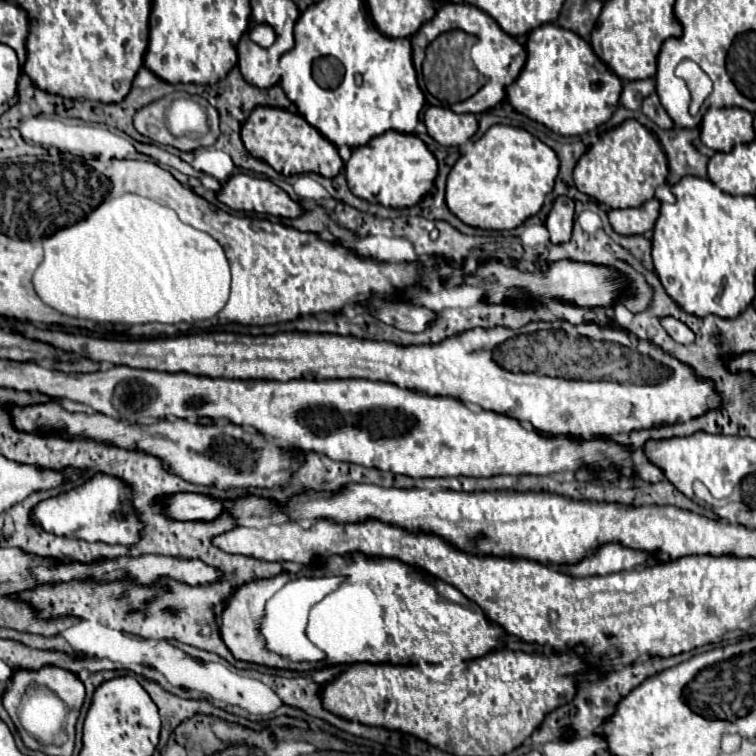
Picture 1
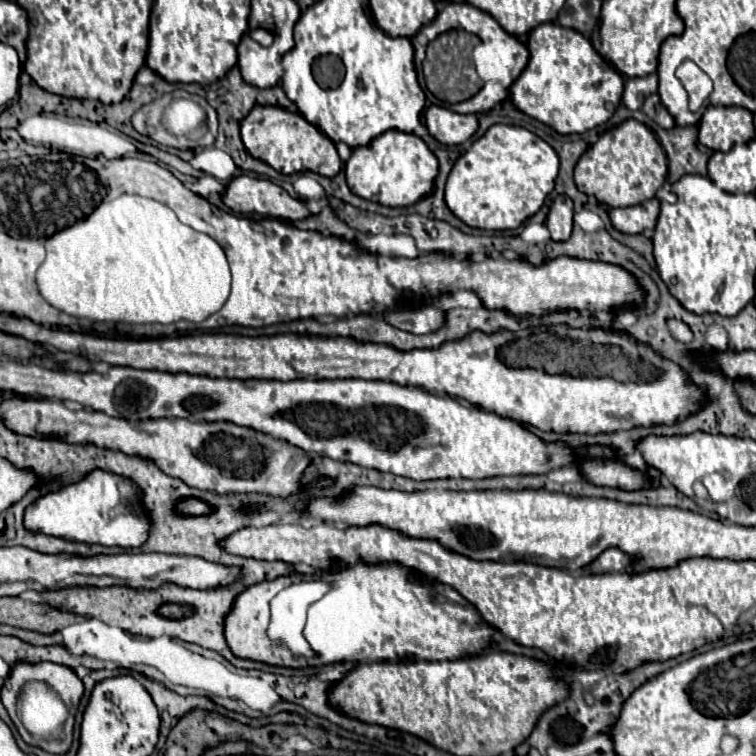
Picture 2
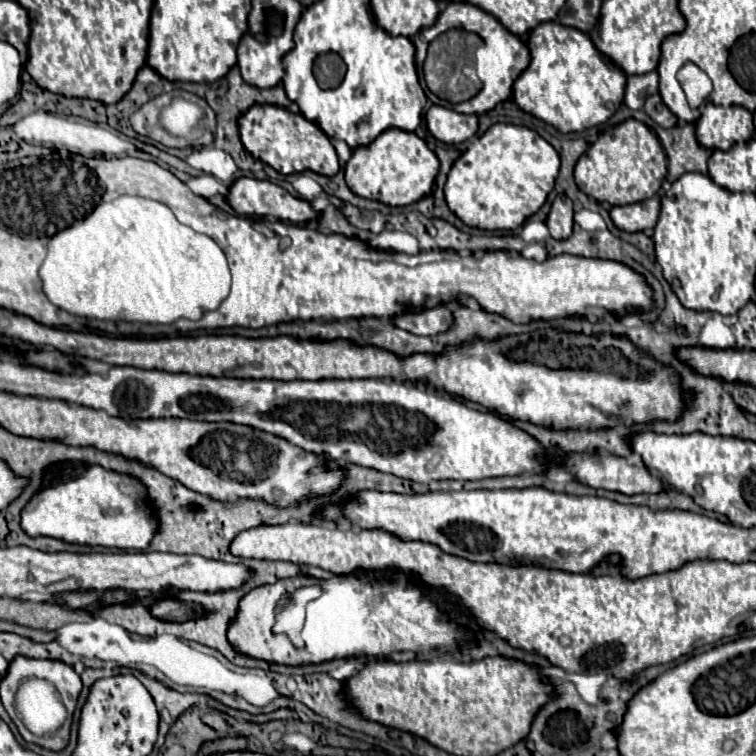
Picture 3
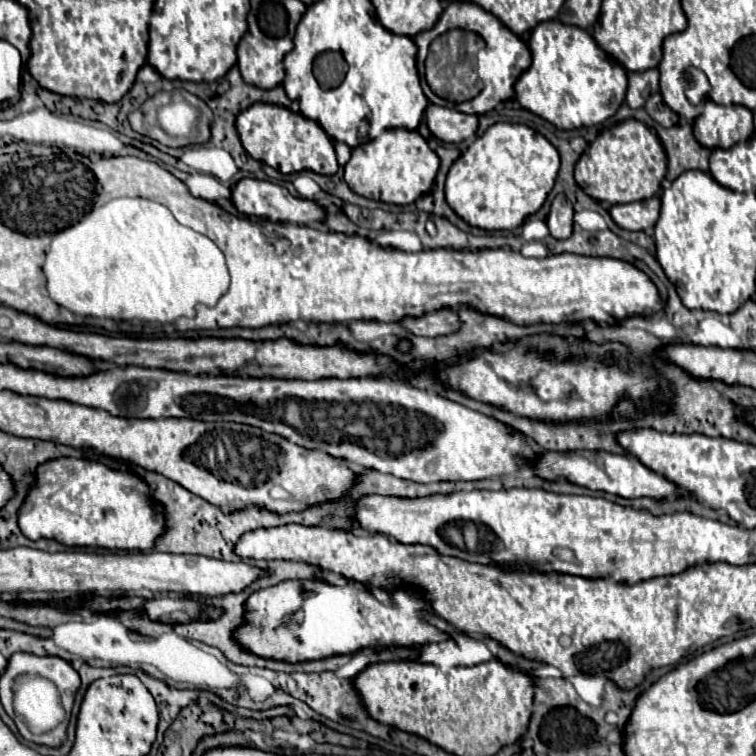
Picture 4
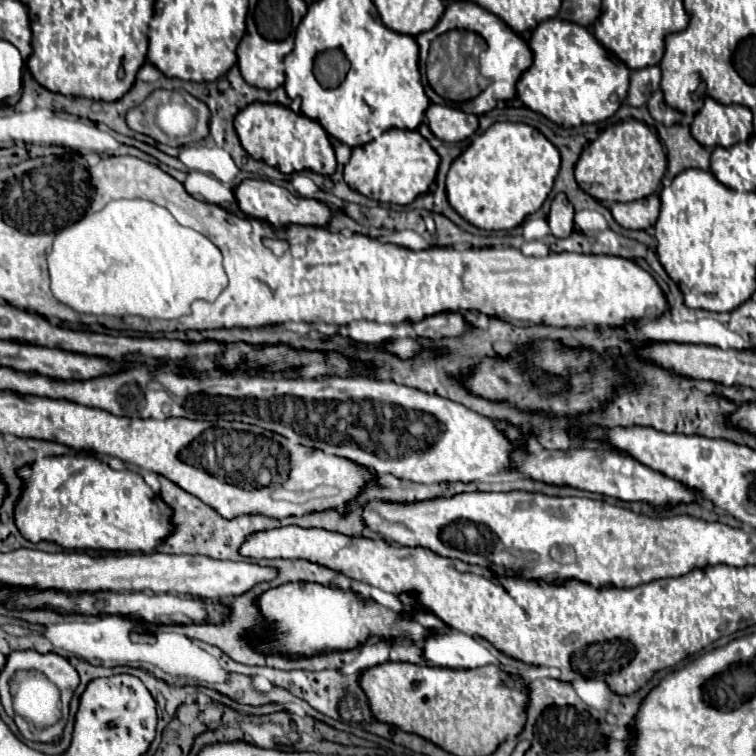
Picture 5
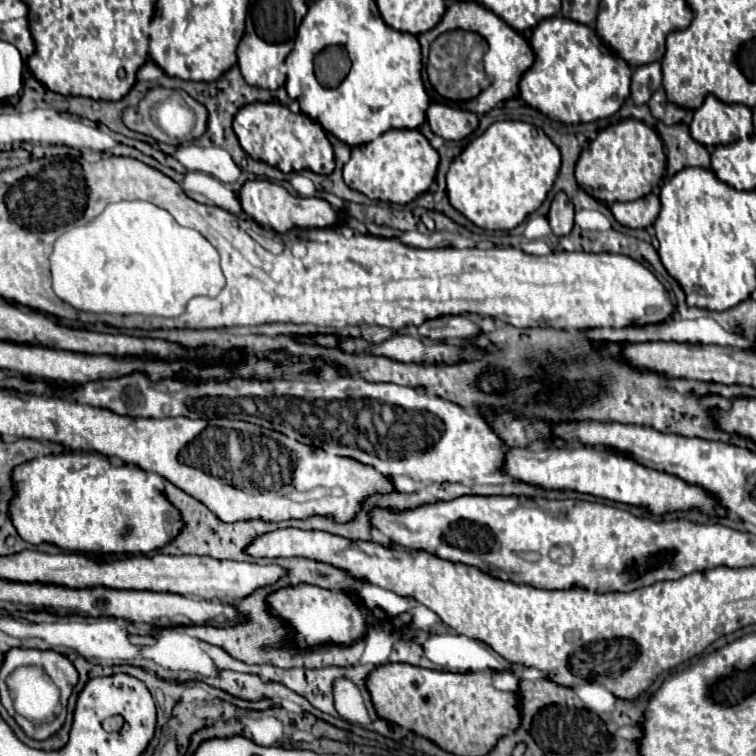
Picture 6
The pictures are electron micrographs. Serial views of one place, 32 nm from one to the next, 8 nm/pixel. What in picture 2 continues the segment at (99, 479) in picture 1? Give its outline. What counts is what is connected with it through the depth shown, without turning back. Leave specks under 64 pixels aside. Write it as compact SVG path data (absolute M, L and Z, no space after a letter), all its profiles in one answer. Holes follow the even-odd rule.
M96 468L82 480L62 486L56 492L48 492L32 502L24 512L24 526L34 534L48 534L70 542L142 548L150 536L152 522L142 508L142 490L132 480L114 472L102 472Z

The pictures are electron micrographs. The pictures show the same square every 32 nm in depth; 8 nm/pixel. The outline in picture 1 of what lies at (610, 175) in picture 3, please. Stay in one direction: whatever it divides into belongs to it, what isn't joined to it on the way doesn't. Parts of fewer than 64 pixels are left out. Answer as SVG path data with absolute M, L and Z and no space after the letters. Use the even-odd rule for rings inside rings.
M626 120L608 130L574 168L576 188L608 208L632 208L654 198L654 190L666 182L668 160L658 140L638 120Z

